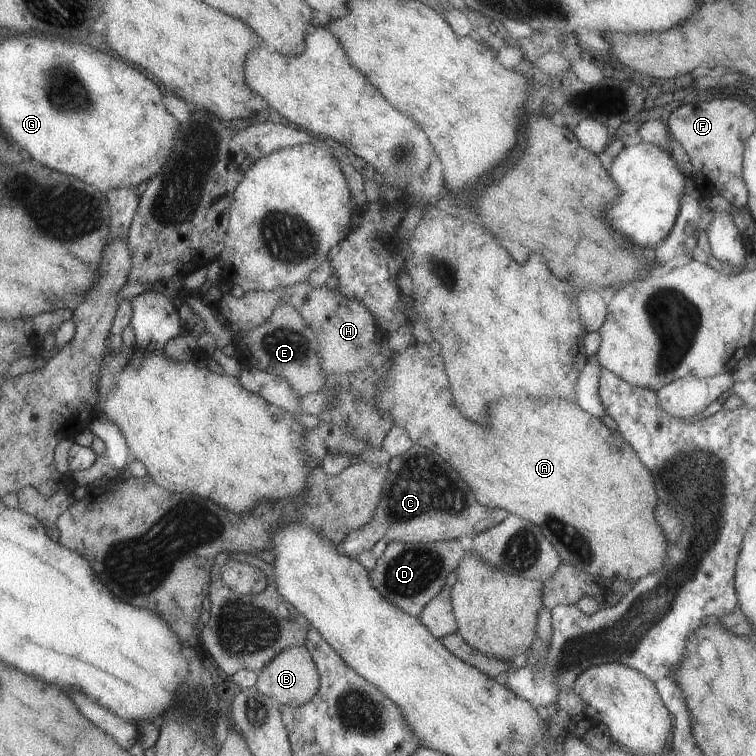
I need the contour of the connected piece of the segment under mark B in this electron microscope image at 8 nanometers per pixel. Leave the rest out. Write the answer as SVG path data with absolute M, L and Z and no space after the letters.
M290 647L278 653L259 673L256 690L265 697L271 697L279 706L297 707L311 701L320 686L320 679L309 652L301 647Z

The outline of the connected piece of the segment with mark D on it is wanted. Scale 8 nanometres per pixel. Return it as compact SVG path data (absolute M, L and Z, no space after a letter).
M457 539L405 544L389 541L368 576L382 598L403 613L418 618L425 604L446 586L447 575L457 568L463 554Z

